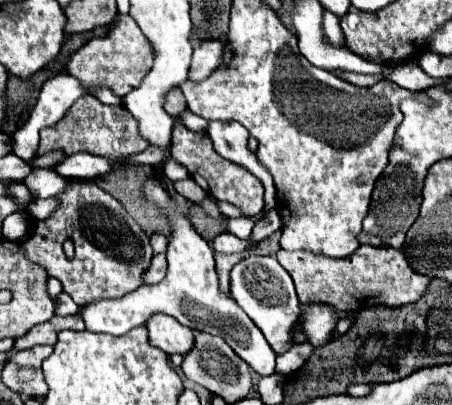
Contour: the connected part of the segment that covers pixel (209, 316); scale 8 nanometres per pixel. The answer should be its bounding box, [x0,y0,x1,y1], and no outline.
[79,174,277,376]

